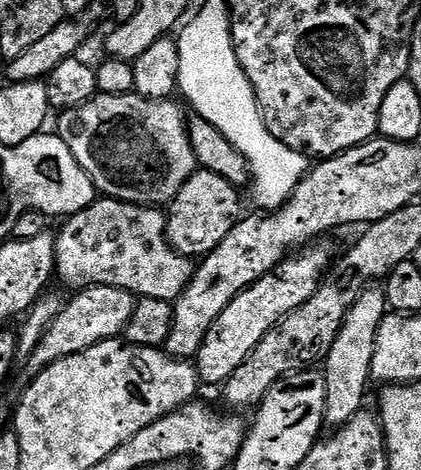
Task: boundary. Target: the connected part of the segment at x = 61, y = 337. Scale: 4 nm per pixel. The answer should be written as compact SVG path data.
M88 286L76 294L79 295L64 305L63 310L53 320L53 324L49 324L45 336L39 341L30 358L26 359L28 375L40 374L46 366L65 356L83 354L98 342L118 339L126 331L135 311L136 295L112 286Z

